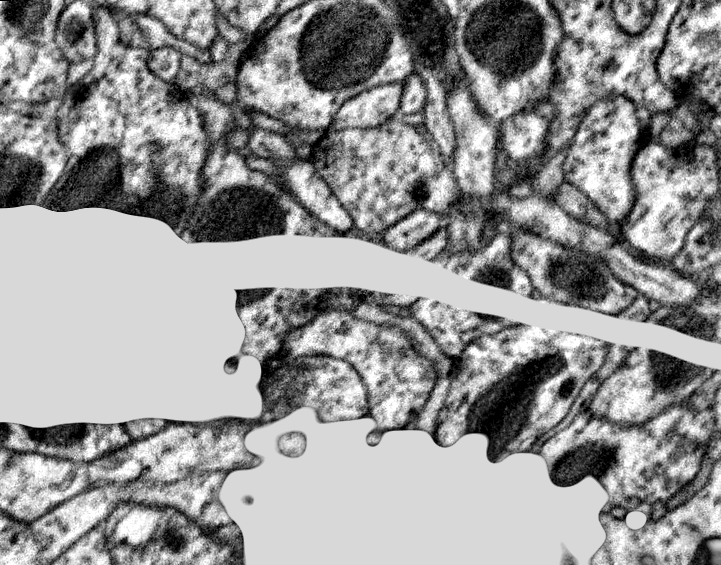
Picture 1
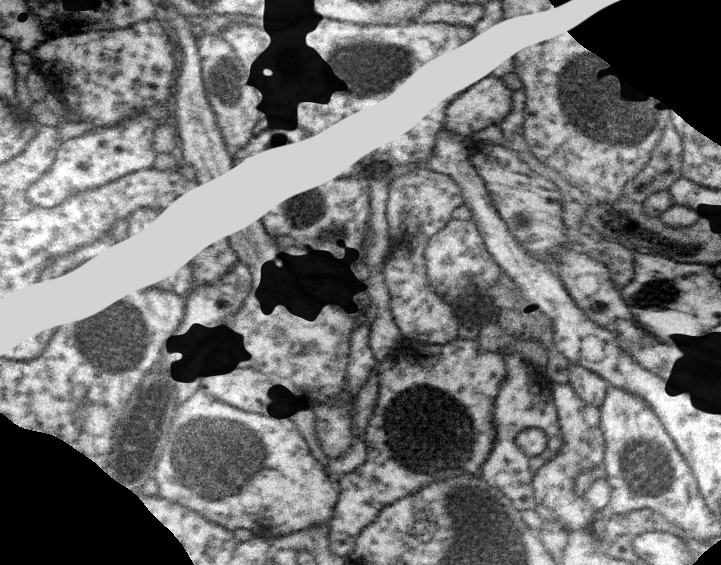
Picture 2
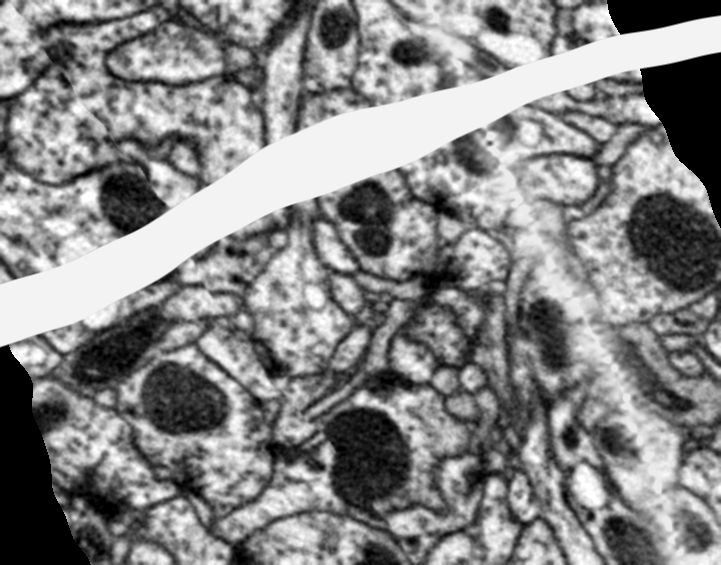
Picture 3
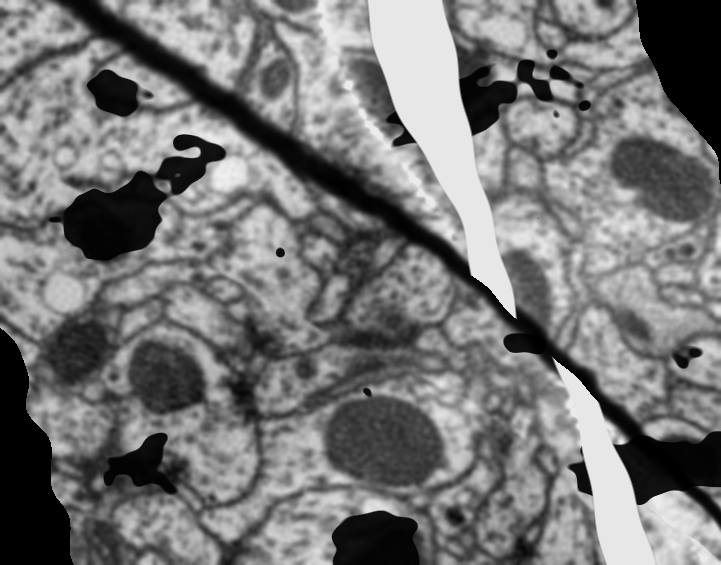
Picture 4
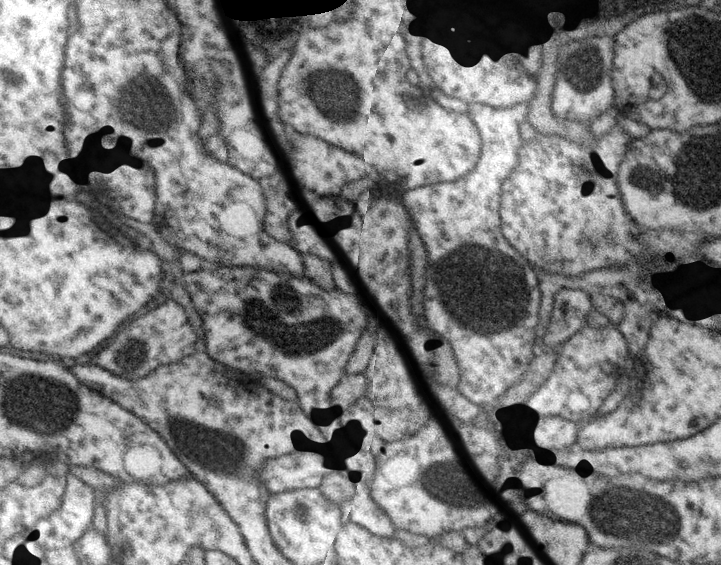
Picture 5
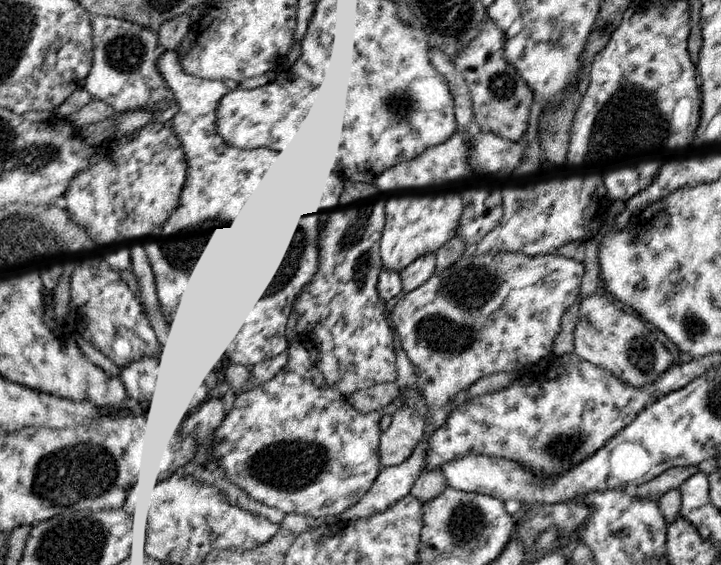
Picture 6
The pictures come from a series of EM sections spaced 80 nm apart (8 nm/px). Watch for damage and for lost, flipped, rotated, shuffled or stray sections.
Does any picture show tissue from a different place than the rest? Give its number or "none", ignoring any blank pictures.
none

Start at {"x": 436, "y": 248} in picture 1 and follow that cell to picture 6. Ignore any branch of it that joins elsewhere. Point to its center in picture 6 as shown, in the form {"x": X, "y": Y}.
{"x": 639, "y": 113}

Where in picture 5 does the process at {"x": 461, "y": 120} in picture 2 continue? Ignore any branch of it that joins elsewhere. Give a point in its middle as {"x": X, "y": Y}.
{"x": 304, "y": 525}

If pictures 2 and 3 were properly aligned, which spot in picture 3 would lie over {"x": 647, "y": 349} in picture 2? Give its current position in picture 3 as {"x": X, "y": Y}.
{"x": 594, "y": 506}

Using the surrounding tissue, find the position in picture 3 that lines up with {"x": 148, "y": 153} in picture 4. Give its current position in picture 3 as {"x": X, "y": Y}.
{"x": 174, "y": 129}

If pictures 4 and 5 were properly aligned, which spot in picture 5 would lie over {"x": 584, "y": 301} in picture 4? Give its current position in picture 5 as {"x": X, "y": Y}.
{"x": 478, "y": 532}

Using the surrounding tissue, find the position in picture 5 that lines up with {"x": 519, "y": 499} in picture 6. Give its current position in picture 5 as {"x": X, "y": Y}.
{"x": 255, "y": 496}

